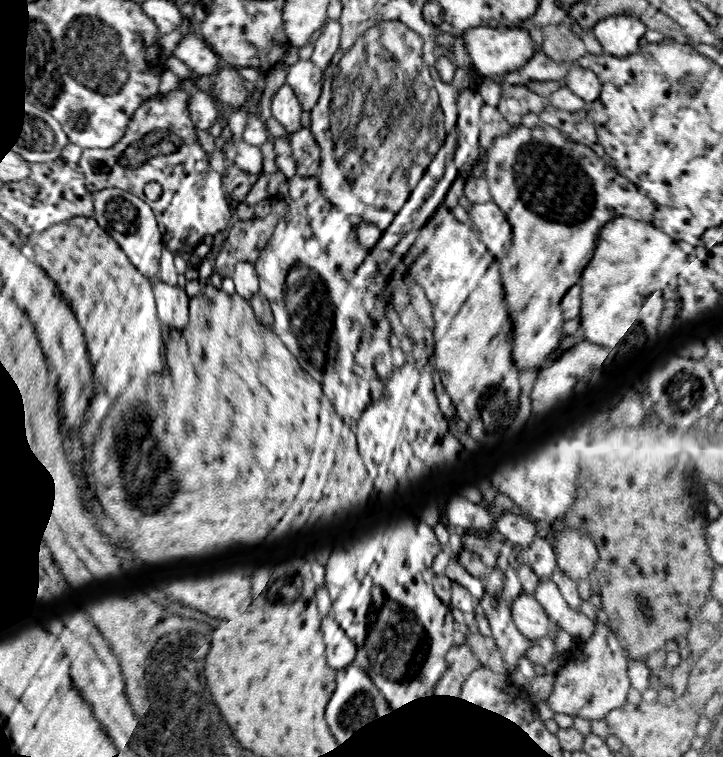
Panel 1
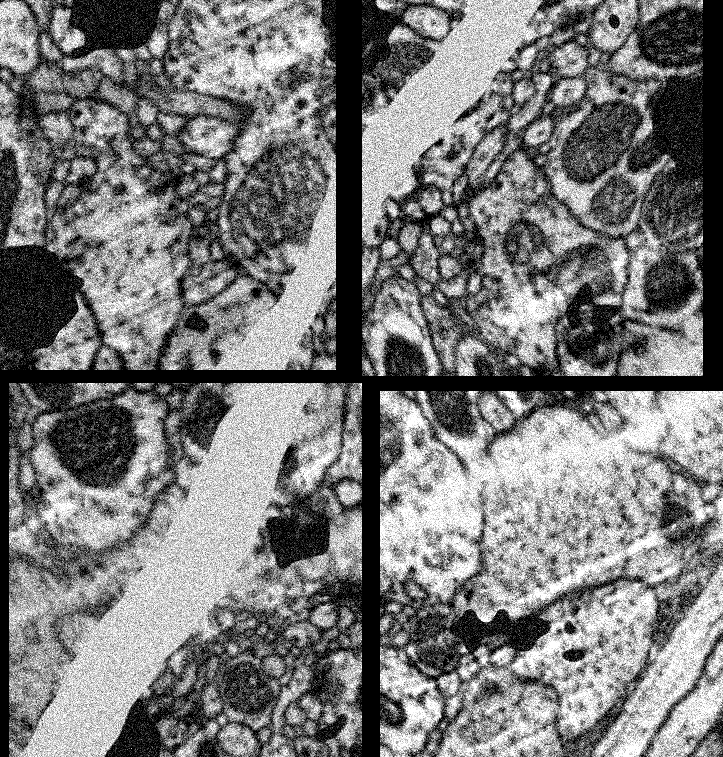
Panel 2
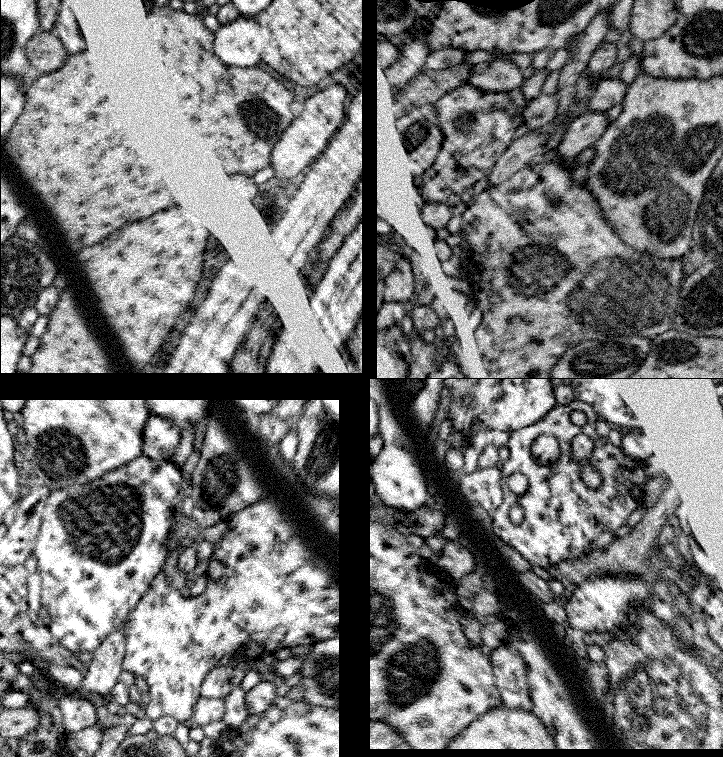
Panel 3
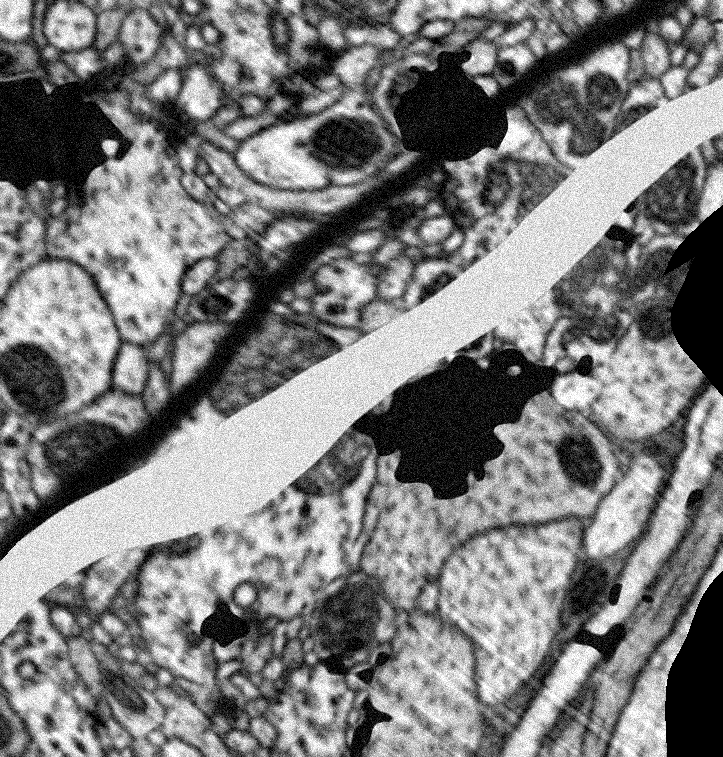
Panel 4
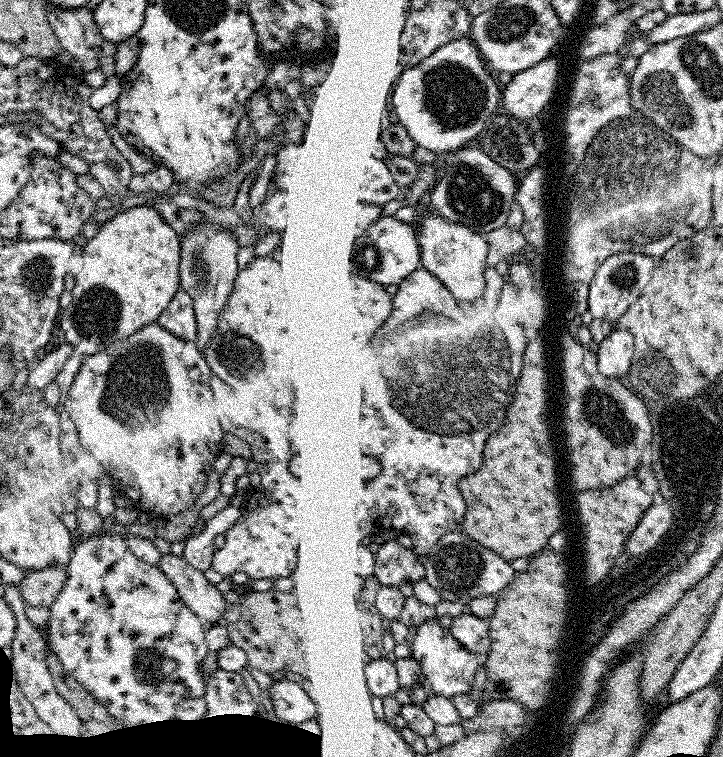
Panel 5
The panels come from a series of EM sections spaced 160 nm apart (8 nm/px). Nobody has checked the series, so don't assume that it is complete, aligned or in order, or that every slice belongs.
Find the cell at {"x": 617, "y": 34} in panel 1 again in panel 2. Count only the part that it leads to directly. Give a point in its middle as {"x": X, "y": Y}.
{"x": 14, "y": 36}

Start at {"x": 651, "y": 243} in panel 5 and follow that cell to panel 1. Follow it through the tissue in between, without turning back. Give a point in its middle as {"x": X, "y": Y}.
{"x": 160, "y": 150}

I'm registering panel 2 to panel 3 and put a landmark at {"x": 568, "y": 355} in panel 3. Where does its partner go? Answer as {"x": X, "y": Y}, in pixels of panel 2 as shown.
{"x": 553, "y": 333}

